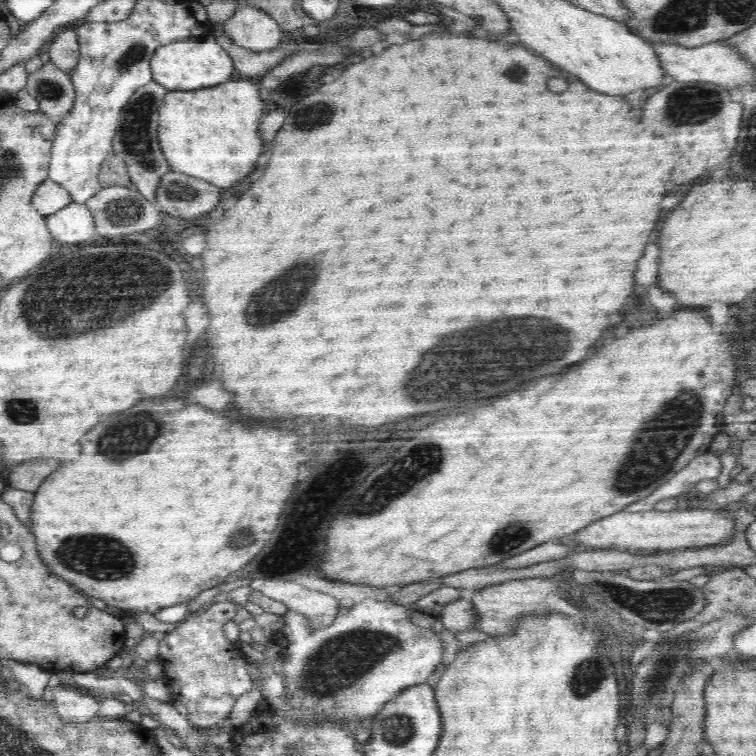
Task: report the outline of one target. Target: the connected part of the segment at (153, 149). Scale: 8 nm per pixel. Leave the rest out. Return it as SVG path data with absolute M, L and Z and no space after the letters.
M152 80L143 87L138 88L131 96L131 99L121 108L120 120L117 120L116 132L113 139L113 154L120 157L126 163L128 177L133 182L132 187L136 188L140 194L144 195L148 201L154 203L157 200L156 193L159 180L164 174L171 172L170 165L166 162L166 157L162 153L159 142L159 106L169 90L166 87Z

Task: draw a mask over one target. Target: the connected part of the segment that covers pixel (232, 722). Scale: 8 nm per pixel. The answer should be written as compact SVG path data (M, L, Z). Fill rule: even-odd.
M252 680L251 690L240 696L230 716L220 724L225 733L234 732L234 728L240 728L246 722L246 718L252 717L254 712L266 709L267 702L256 683L256 680Z

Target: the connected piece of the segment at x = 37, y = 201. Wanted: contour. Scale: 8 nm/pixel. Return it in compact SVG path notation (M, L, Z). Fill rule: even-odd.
M50 178L44 179L36 187L31 200L33 209L38 211L44 218L68 207L70 203L71 196L68 190Z

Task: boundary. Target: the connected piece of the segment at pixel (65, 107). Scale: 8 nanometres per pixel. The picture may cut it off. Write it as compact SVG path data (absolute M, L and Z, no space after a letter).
M52 62L30 73L25 87L39 102L39 110L56 125L72 110L75 103L75 86L71 76Z

